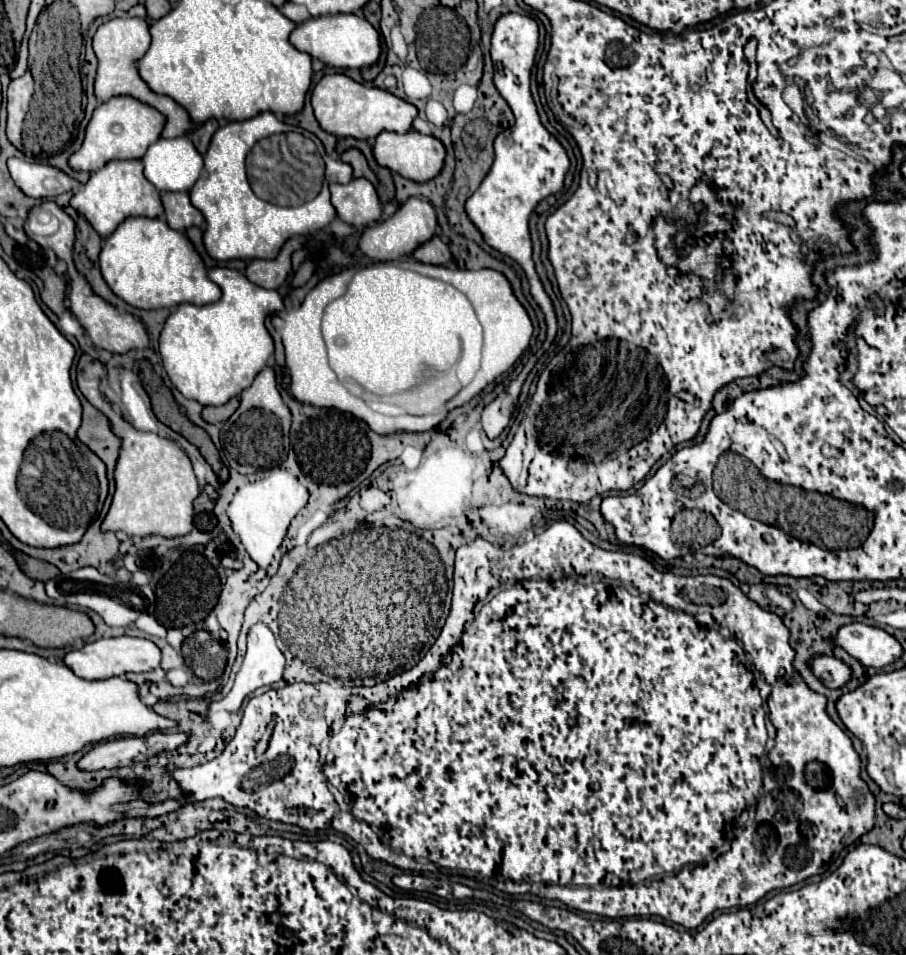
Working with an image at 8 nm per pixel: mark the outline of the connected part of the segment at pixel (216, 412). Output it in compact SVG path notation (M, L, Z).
M233 397L233 399L229 399L229 403L225 403L221 407L209 407L209 405L203 407L201 415L207 423L219 423L219 421L225 421L237 409L237 405L239 405L239 399Z

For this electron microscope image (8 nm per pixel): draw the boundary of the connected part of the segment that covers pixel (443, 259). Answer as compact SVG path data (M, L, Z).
M433 237L429 243L423 243L421 247L417 247L417 251L413 251L411 257L421 263L447 265L451 261L451 251L439 237Z

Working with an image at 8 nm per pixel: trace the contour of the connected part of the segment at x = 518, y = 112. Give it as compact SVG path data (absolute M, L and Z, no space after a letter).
M507 13L495 23L495 31L491 37L491 59L495 67L493 83L501 97L509 103L515 115L515 125L495 137L495 159L491 171L487 173L479 189L467 199L465 211L493 249L497 249L503 255L509 255L525 269L531 283L531 295L545 313L546 338L552 338L554 341L557 335L557 317L553 311L553 303L545 293L543 283L535 271L527 221L541 199L549 197L551 193L563 187L563 179L569 169L569 157L561 143L553 135L549 135L547 129L541 125L535 101L529 91L531 67L537 53L537 39L537 23L527 15Z

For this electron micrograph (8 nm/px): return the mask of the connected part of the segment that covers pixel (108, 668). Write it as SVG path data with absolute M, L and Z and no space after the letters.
M109 637L109 639L97 639L93 643L87 643L83 649L69 651L65 655L65 665L73 669L73 673L81 679L107 679L113 675L125 675L129 671L143 673L159 667L161 651L155 643L147 639L137 637Z

